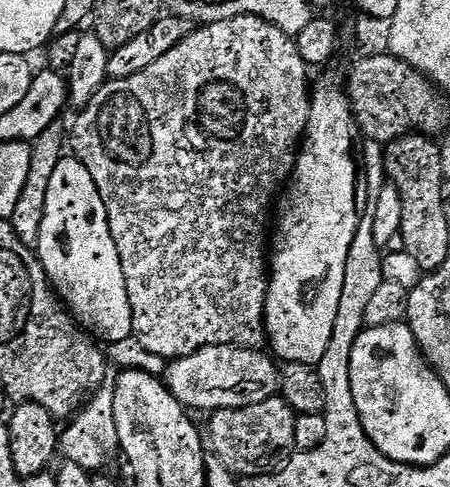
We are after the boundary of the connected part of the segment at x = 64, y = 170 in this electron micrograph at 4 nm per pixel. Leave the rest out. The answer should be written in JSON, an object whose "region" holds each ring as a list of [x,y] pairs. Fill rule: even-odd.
{"region":[[[73,156],[63,157],[52,173],[36,253],[51,287],[87,334],[103,343],[131,341],[132,304],[124,284],[120,252],[116,252],[116,240],[112,240],[108,212],[92,172]]]}

